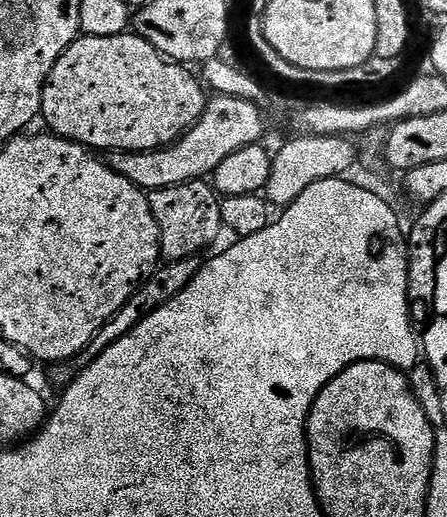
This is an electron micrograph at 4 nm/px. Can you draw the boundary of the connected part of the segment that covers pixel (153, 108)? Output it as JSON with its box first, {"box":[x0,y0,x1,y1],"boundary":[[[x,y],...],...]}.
{"box":[42,35,209,153],"boundary":[[[83,35],[76,39],[70,49],[63,52],[47,82],[43,84],[42,122],[47,122],[51,126],[48,128],[63,139],[72,139],[74,143],[81,143],[99,153],[158,151],[161,147],[170,147],[201,118],[203,108],[209,102],[208,96],[203,96],[204,84],[198,78],[195,80],[187,71],[190,70],[186,66],[160,55],[140,35]]]}

